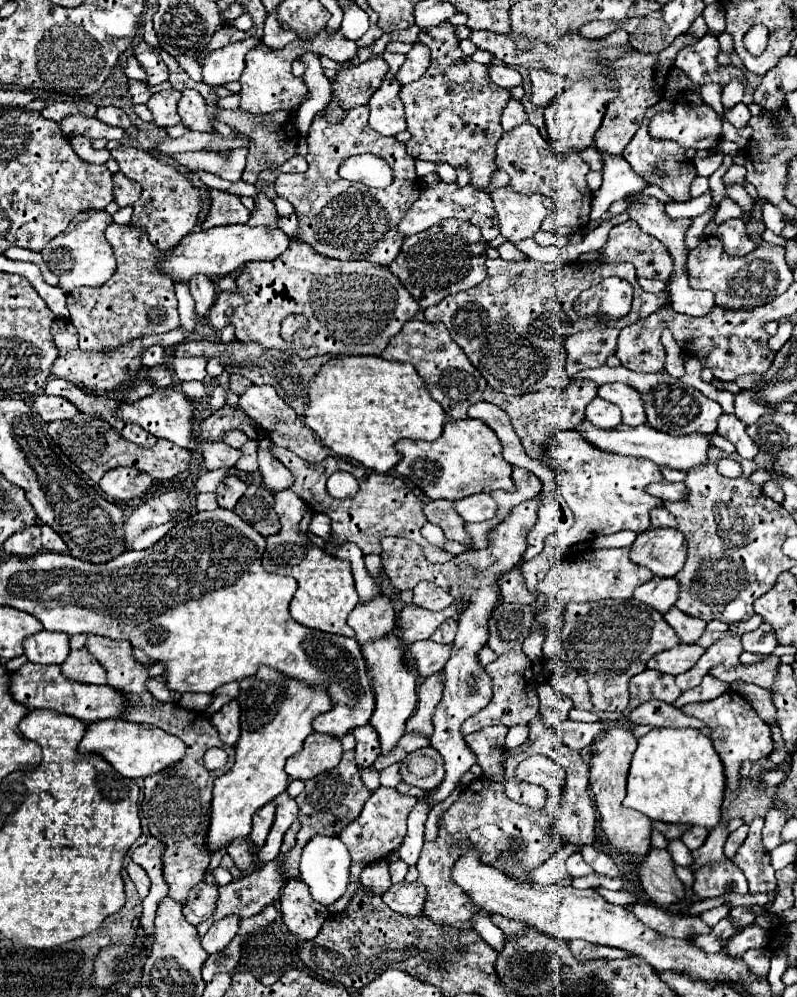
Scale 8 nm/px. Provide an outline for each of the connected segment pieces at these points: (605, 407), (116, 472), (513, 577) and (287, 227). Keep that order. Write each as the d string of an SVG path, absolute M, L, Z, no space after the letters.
M599 397L593 399L587 405L585 417L587 417L587 421L591 421L593 425L597 425L601 429L611 429L611 427L617 427L621 423L621 411L619 411L619 407L615 407L609 401L603 401Z
M117 467L103 475L99 487L113 499L129 501L137 497L137 489L147 489L151 485L151 477L139 469Z
M513 567L509 571L509 575L505 573L503 579L499 579L499 587L501 587L501 597L505 603L533 603L533 601L537 601L537 595L527 591L527 587L523 583L523 575L519 573L517 567Z
M287 215L287 217L281 217L277 227L281 227L287 235L295 235L297 233L297 217L295 215Z

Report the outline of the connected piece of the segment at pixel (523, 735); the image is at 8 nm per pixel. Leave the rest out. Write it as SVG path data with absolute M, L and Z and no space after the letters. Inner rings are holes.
M521 725L511 727L507 733L507 749L519 747L523 743L523 739L527 739L527 733L529 733L529 727L521 727Z

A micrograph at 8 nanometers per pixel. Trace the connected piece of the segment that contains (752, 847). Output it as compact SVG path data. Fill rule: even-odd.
M763 817L753 819L749 825L749 835L733 857L735 865L745 873L750 894L771 894L777 887L775 869L769 861L769 851L761 843Z

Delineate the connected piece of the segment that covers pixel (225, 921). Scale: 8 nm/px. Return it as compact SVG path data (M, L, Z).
M229 915L229 917L223 917L223 919L215 921L211 925L211 929L207 931L207 935L201 939L203 951L207 951L207 953L223 951L223 947L227 947L227 943L237 935L239 921L241 919L237 915Z

